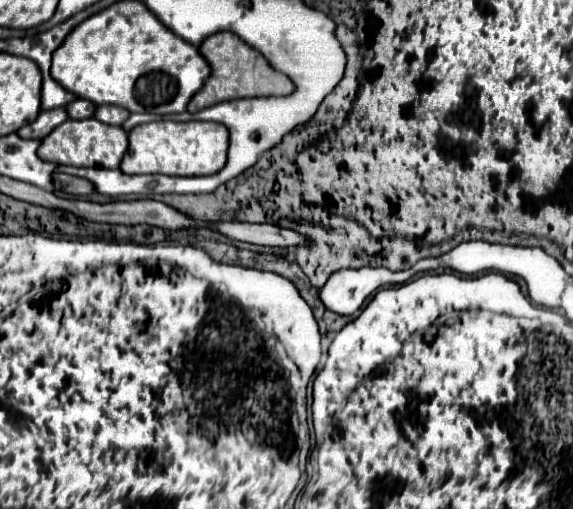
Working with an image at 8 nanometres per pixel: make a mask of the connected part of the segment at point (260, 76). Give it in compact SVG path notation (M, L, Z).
M216 32L208 36L200 44L200 54L206 58L210 64L210 76L206 78L204 86L192 96L188 110L198 112L202 108L214 106L224 100L234 100L234 98L250 98L250 96L286 96L294 90L294 84L288 76L272 70L272 66L266 62L266 58L244 44L236 34L232 32Z

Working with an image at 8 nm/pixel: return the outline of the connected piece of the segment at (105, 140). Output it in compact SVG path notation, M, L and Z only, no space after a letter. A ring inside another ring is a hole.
M94 118L86 120L66 120L56 126L38 148L38 156L46 162L68 164L68 166L100 166L100 168L118 168L120 160L128 148L128 134L120 126L102 124Z

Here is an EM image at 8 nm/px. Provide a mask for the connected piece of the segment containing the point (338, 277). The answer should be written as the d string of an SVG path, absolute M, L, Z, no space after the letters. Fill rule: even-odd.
M428 258L428 260L422 260L420 264L416 264L414 268L410 268L410 270L402 270L402 272L392 272L392 270L388 270L388 268L358 268L358 270L338 270L338 272L334 272L328 280L326 280L326 284L318 290L318 296L320 296L320 300L322 300L322 304L328 308L328 310L332 310L332 312L336 312L336 314L340 314L340 316L350 316L350 314L354 314L362 304L364 304L364 300L372 294L372 292L376 292L378 288L382 288L382 286L392 286L392 284L402 284L402 282L406 282L406 280L410 280L416 272L424 272L424 270L430 270L430 268L434 268L434 258Z

